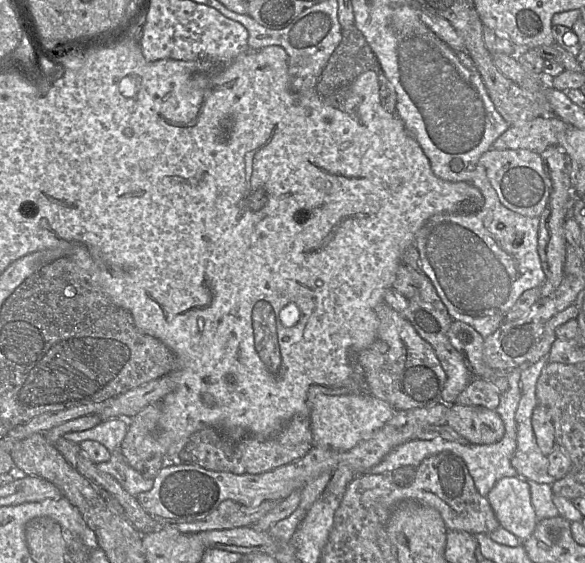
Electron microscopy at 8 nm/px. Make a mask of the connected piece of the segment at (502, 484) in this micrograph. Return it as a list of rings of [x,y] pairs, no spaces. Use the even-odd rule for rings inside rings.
[[[518,477],[502,478],[489,492],[487,499],[489,500],[500,526],[513,533],[521,541],[525,541],[532,535],[538,518],[531,503],[530,487],[527,482]]]

